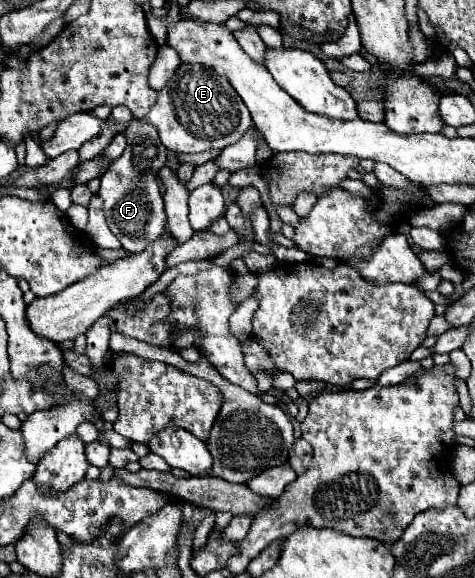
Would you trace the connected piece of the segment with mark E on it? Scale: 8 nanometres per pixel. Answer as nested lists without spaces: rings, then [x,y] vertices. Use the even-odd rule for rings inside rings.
[[[181,63],[169,83],[157,91],[157,101],[139,121],[157,129],[161,143],[175,153],[223,149],[243,137],[253,125],[251,115],[227,77],[197,63]]]

